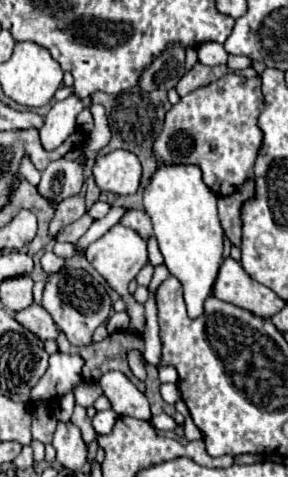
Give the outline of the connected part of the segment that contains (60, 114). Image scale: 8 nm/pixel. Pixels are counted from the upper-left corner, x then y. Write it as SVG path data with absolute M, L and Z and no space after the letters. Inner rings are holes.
M75 95L67 97L65 101L57 101L51 111L45 115L45 125L39 131L41 145L45 151L57 149L73 131L75 119L81 109L89 105L89 99L77 99Z

